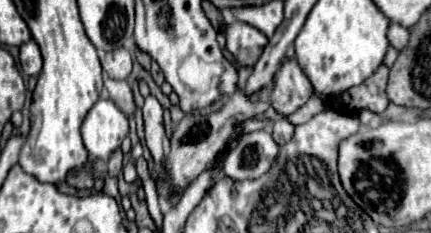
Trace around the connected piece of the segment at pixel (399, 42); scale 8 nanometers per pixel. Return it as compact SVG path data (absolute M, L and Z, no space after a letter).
M390 23L390 27L388 27L388 43L394 49L402 51L402 47L406 47L406 43L408 43L408 37L410 37L410 33L408 33L406 27L402 27L398 23Z

